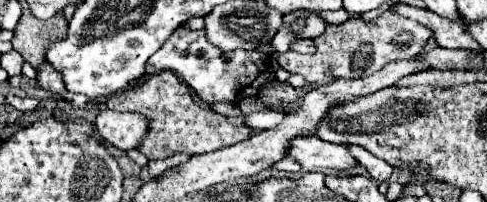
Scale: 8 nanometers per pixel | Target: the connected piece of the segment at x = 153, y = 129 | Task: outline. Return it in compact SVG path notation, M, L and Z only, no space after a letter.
M162 71L148 77L144 83L130 87L128 91L118 91L108 97L104 103L108 109L117 112L138 112L150 119L150 135L144 137L144 143L138 147L148 159L166 159L178 153L196 155L218 151L230 145L236 145L252 135L252 129L246 125L246 117L224 117L208 107L194 103L194 97L186 83L182 83L172 71Z

